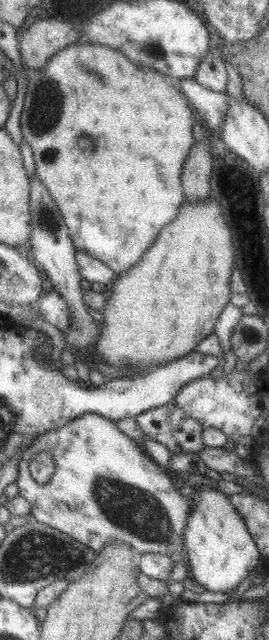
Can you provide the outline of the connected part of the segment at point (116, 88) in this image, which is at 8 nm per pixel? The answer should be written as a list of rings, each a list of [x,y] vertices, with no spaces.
[[[85,40],[60,48],[45,61],[40,69],[28,69],[26,79],[26,91],[19,124],[22,138],[32,150],[36,177],[55,202],[55,207],[64,220],[75,251],[83,251],[89,256],[93,256],[96,260],[103,262],[114,274],[127,271],[139,262],[147,248],[150,248],[155,241],[157,234],[177,217],[179,208],[185,203],[179,176],[181,176],[185,156],[194,143],[191,126],[193,126],[193,121],[198,118],[186,102],[184,94],[177,88],[169,86],[161,74],[155,74],[149,68],[137,70],[137,68],[133,68],[133,62],[127,60],[117,50],[101,46],[101,44],[91,44]]]

